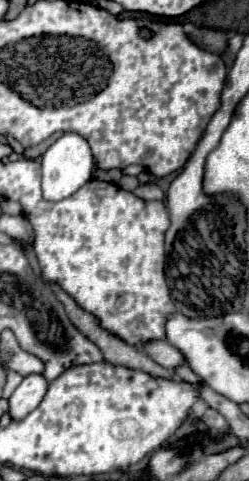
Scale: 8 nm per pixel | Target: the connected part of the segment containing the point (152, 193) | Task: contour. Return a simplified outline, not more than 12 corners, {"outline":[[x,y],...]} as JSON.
{"outline":[[143,184],[133,190],[141,200],[163,200],[157,184]]}

